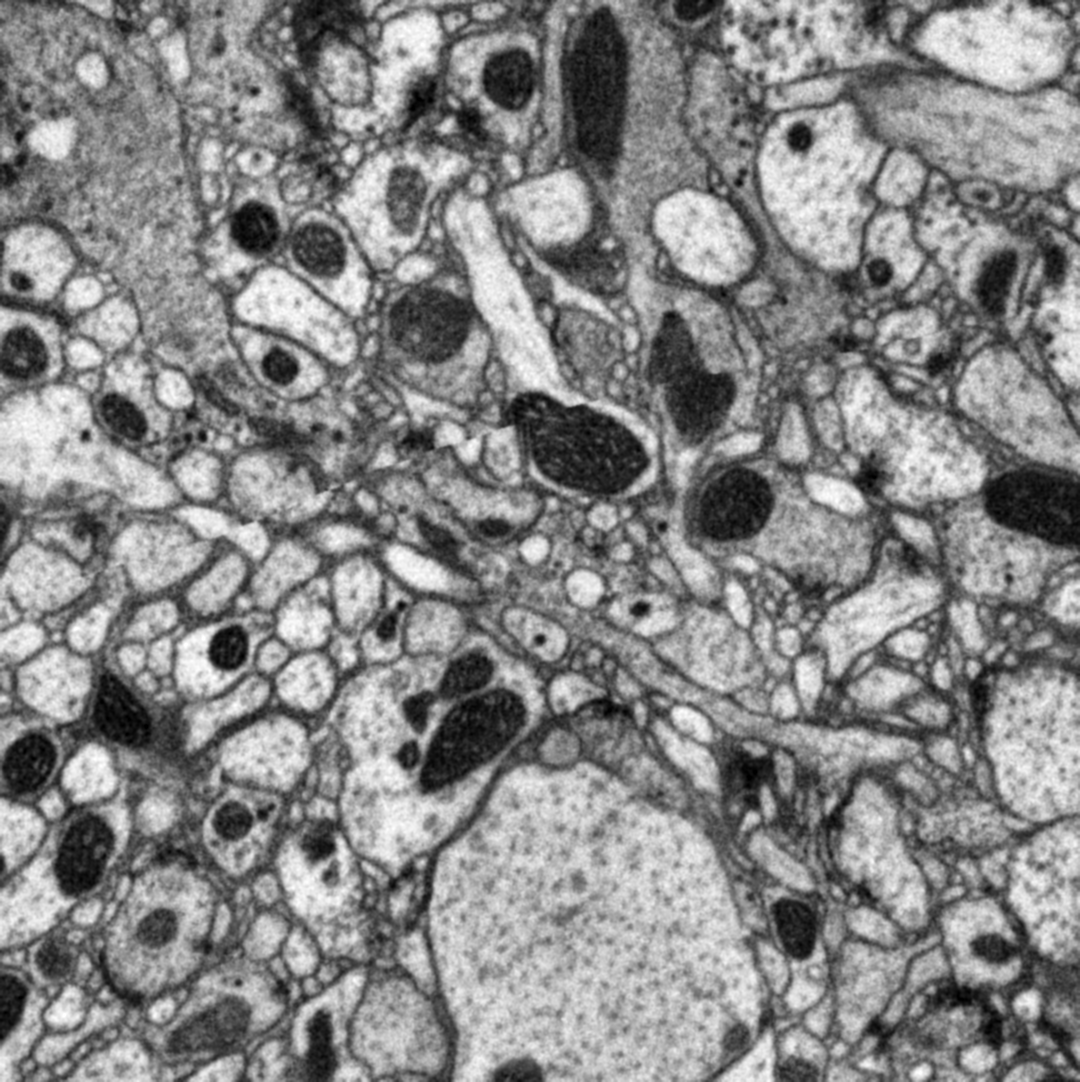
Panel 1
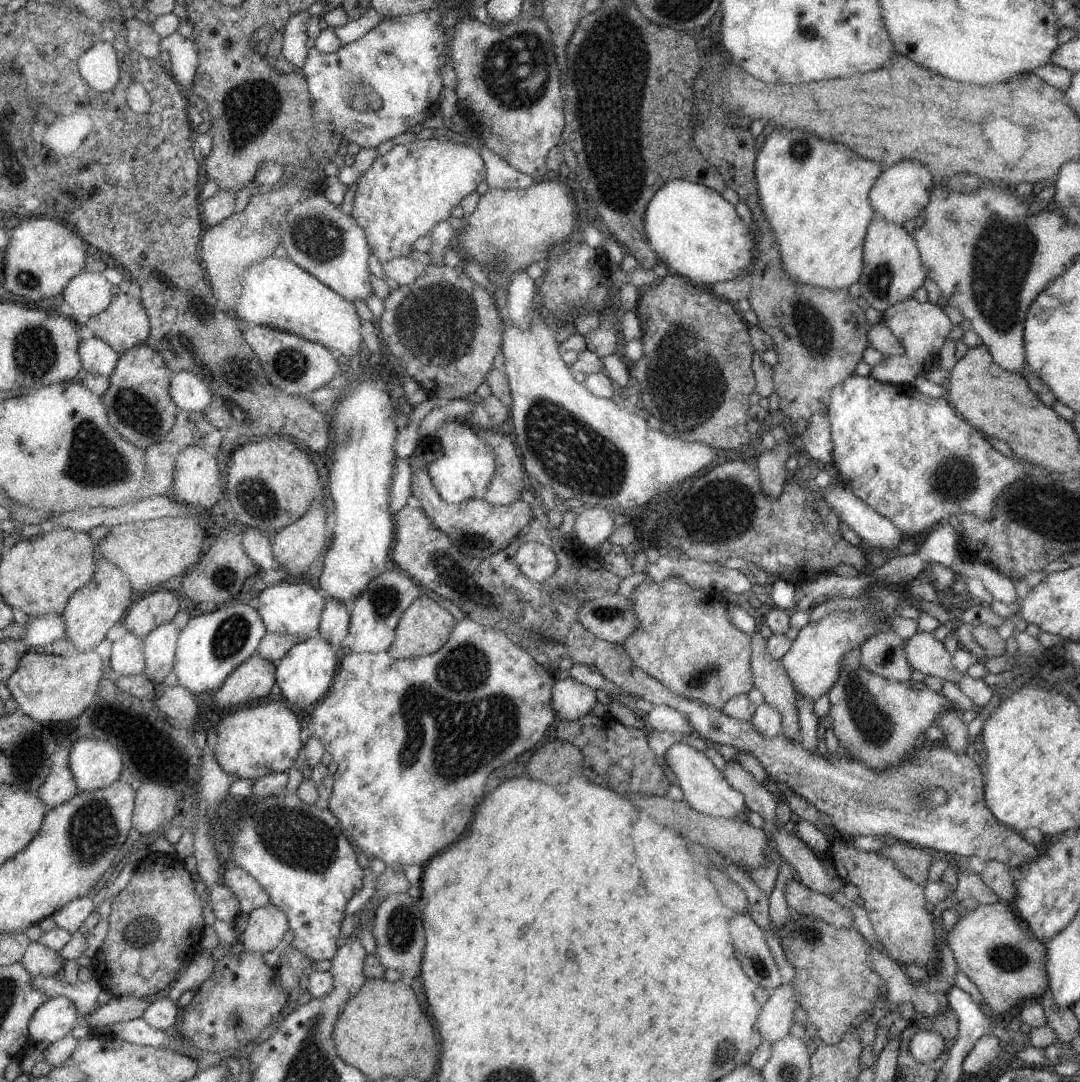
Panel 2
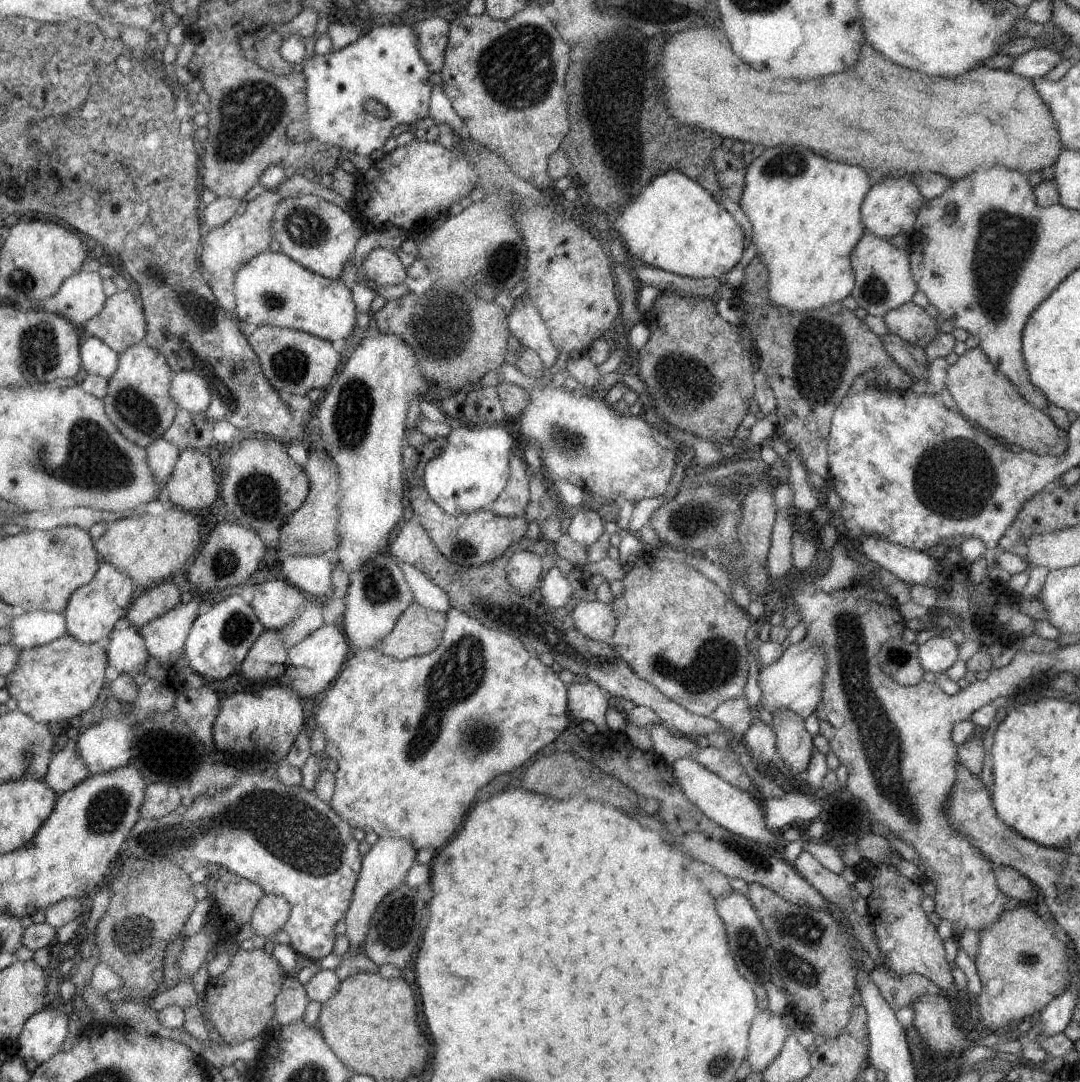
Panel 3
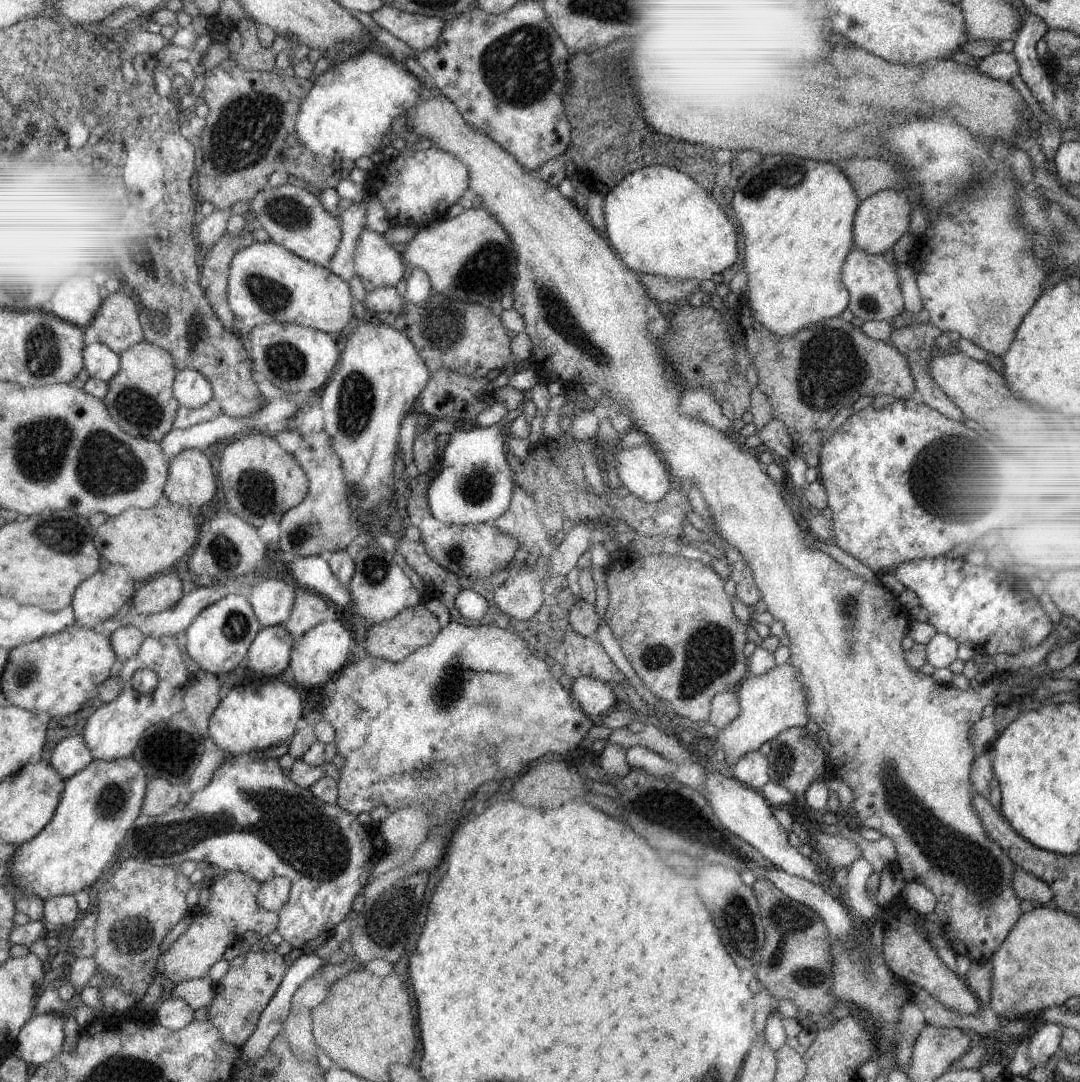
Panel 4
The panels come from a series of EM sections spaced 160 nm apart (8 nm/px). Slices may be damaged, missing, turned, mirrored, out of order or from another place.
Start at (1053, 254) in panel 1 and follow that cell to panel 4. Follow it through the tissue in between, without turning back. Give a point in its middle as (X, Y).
(1067, 358)

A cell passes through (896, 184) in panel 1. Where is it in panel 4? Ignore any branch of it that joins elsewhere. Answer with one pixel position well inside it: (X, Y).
(883, 217)

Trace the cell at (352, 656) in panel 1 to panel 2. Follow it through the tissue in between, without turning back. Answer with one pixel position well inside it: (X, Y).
(335, 625)

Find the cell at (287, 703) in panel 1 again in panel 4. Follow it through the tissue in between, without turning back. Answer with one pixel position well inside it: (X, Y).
(321, 655)

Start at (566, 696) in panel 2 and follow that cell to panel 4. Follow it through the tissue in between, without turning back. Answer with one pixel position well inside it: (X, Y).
(596, 698)

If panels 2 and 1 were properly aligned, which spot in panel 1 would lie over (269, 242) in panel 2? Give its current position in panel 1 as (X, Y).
(261, 244)

